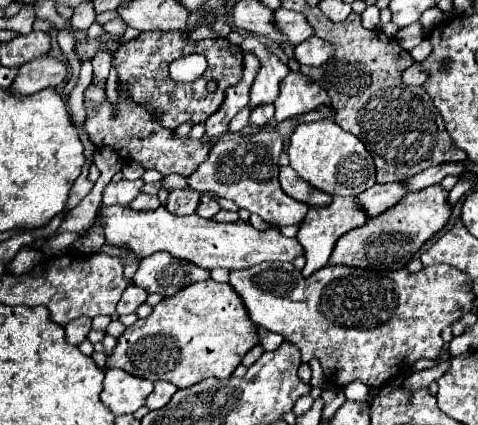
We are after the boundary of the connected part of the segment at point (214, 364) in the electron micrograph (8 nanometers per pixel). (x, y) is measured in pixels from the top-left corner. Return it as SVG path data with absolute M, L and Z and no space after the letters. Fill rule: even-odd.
M199 281L187 285L153 307L147 319L137 319L117 339L107 367L123 369L149 381L169 381L179 389L191 387L207 377L227 379L241 363L243 355L257 345L255 325L247 309L229 283Z

